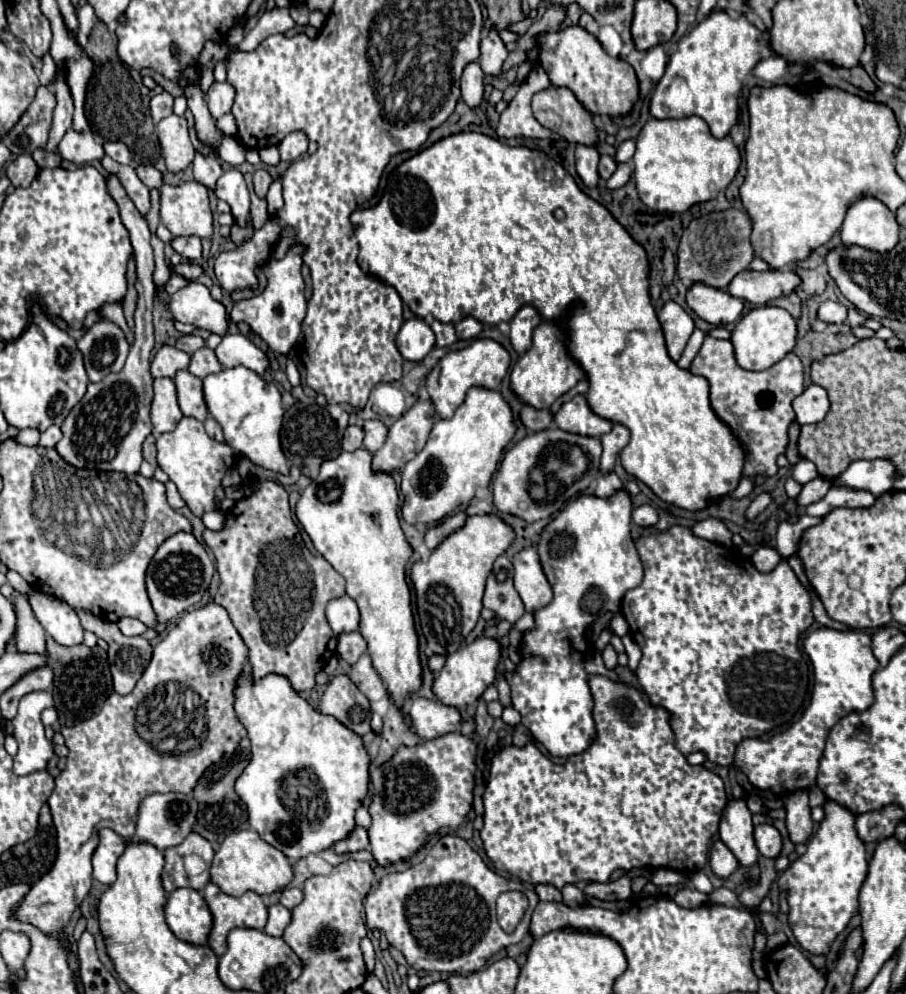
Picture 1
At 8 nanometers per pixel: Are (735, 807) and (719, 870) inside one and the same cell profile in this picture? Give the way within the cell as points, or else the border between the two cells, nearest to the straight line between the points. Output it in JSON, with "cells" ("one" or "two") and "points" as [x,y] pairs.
{"cells":"two","points":[[718,838],[721,838],[721,841],[733,852],[734,858],[737,858],[739,862],[739,866]]}

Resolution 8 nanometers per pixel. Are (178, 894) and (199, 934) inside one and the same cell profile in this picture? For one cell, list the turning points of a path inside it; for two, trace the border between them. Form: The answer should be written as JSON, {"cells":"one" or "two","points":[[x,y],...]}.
{"cells":"one","points":[[184,902],[184,918]]}

